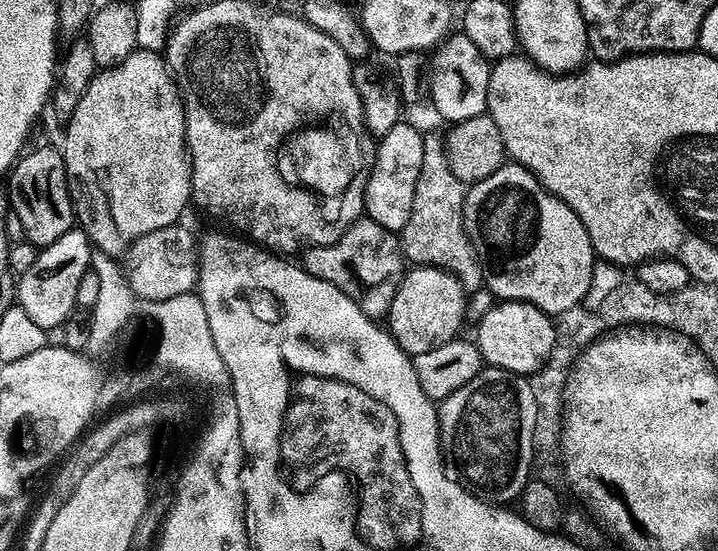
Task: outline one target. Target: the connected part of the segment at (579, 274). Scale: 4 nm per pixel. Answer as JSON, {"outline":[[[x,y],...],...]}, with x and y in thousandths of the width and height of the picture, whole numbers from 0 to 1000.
{"outline":[[[703,294],[680,323],[650,336],[641,388],[646,397],[646,423],[674,492],[674,521],[691,541],[698,546],[726,544],[765,570],[776,570],[809,550],[833,474],[822,425],[816,425],[816,410],[811,410],[805,388],[799,388],[783,359],[760,345],[738,307],[717,294]]]}

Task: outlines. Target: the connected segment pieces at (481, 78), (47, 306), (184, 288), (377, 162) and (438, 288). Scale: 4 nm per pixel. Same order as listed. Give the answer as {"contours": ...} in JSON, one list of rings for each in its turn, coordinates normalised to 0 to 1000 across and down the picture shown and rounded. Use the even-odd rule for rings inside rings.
{"contours":[[[[641,54],[620,65],[600,96],[599,122],[593,131],[593,167],[595,172],[596,167],[602,172],[602,189],[607,194],[609,207],[624,218],[623,221],[653,218],[662,211],[675,209],[680,201],[677,156],[682,156],[682,111],[669,96],[666,83],[660,83],[660,76],[655,76],[655,69],[649,69]]],[[[106,410],[86,425],[81,439],[70,439],[70,446],[54,452],[47,468],[47,483],[26,495],[22,515],[25,557],[36,563],[36,572],[63,597],[92,586],[96,574],[107,564],[109,512],[114,512],[114,497],[125,492],[130,456],[123,426]]],[[[247,403],[210,419],[185,437],[178,450],[173,497],[180,523],[196,546],[209,544],[209,550],[219,552],[272,525],[276,492],[273,432],[253,408]]],[[[558,221],[528,249],[524,283],[517,285],[513,328],[507,345],[507,385],[511,397],[526,403],[545,421],[557,423],[574,387],[577,338],[582,338],[582,316],[588,309],[588,265],[592,241],[574,225]]],[[[574,483],[552,517],[552,532],[540,557],[538,593],[565,644],[593,642],[593,635],[604,635],[604,628],[616,628],[642,608],[641,592],[649,584],[648,546],[645,519],[625,494],[613,486]]]]}

